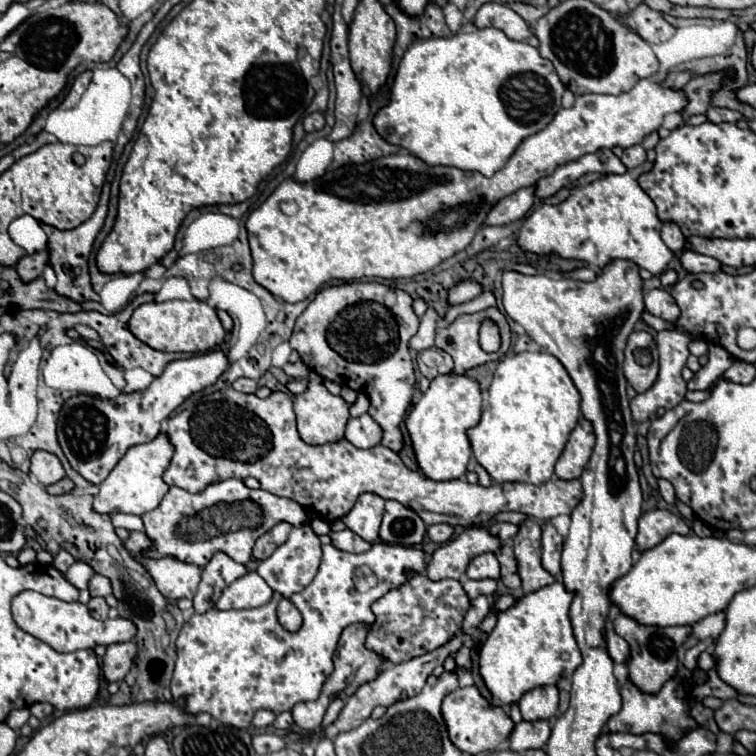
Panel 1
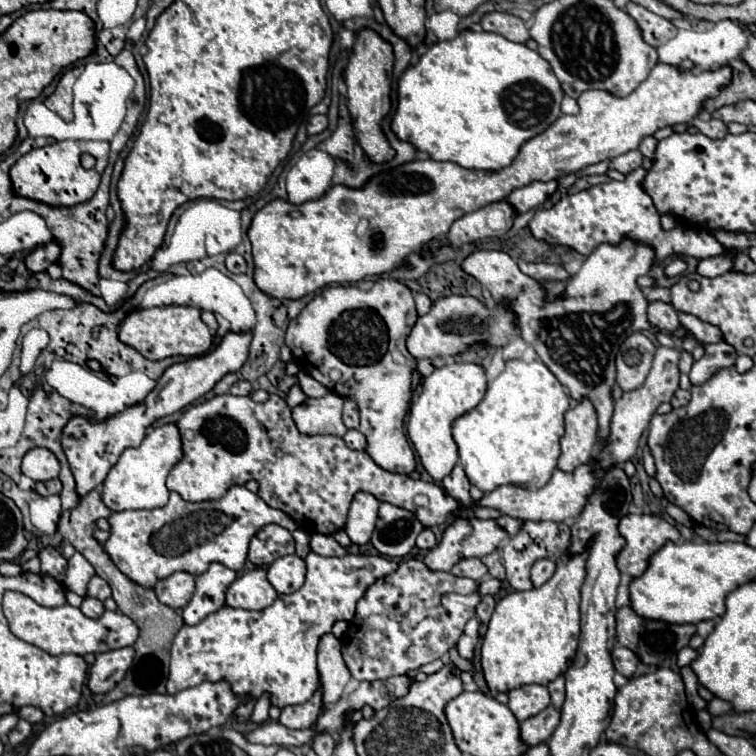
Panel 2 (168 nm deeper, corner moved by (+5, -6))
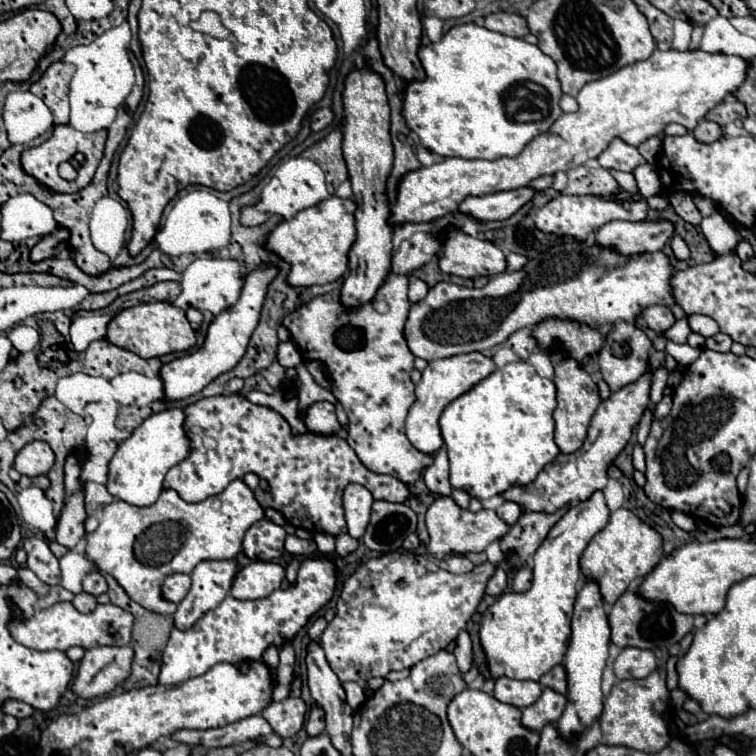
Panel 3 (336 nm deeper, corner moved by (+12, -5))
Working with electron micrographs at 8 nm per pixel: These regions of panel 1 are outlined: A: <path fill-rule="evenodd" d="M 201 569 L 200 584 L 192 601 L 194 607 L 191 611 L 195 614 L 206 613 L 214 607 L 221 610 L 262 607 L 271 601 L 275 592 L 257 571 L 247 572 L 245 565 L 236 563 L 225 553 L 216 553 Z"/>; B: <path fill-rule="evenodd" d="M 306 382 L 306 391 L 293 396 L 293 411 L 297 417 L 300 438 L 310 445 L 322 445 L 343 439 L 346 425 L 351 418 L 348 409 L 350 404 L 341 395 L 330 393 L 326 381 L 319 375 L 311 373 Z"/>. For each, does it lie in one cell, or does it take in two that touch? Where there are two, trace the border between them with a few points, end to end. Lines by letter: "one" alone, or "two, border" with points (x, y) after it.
A: two, border (247, 572), (236, 578), (220, 594), (214, 602), (214, 606)
B: one

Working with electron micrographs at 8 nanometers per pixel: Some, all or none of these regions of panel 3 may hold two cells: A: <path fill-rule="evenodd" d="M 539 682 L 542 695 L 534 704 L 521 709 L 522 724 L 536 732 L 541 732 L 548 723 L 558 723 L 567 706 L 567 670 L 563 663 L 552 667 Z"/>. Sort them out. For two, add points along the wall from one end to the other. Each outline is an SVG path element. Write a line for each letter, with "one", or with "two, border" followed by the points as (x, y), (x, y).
A: two, border (542, 687), (544, 685), (550, 686), (565, 695)

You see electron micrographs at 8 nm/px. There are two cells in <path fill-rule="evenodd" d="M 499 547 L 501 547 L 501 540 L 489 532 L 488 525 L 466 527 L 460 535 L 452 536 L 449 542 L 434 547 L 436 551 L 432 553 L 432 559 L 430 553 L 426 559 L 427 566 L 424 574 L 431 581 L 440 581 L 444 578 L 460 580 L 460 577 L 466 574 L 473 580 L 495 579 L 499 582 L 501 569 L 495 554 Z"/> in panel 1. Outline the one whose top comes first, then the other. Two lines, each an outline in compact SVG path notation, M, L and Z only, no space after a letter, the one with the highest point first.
M488 525L464 528L460 535L452 536L449 542L436 545L432 559L430 553L426 559L424 574L431 581L450 578L460 580L466 574L470 561L476 555L486 552L496 552L501 547L501 540L489 532Z
M495 552L481 553L470 561L466 575L473 580L495 579L500 581L501 569Z

